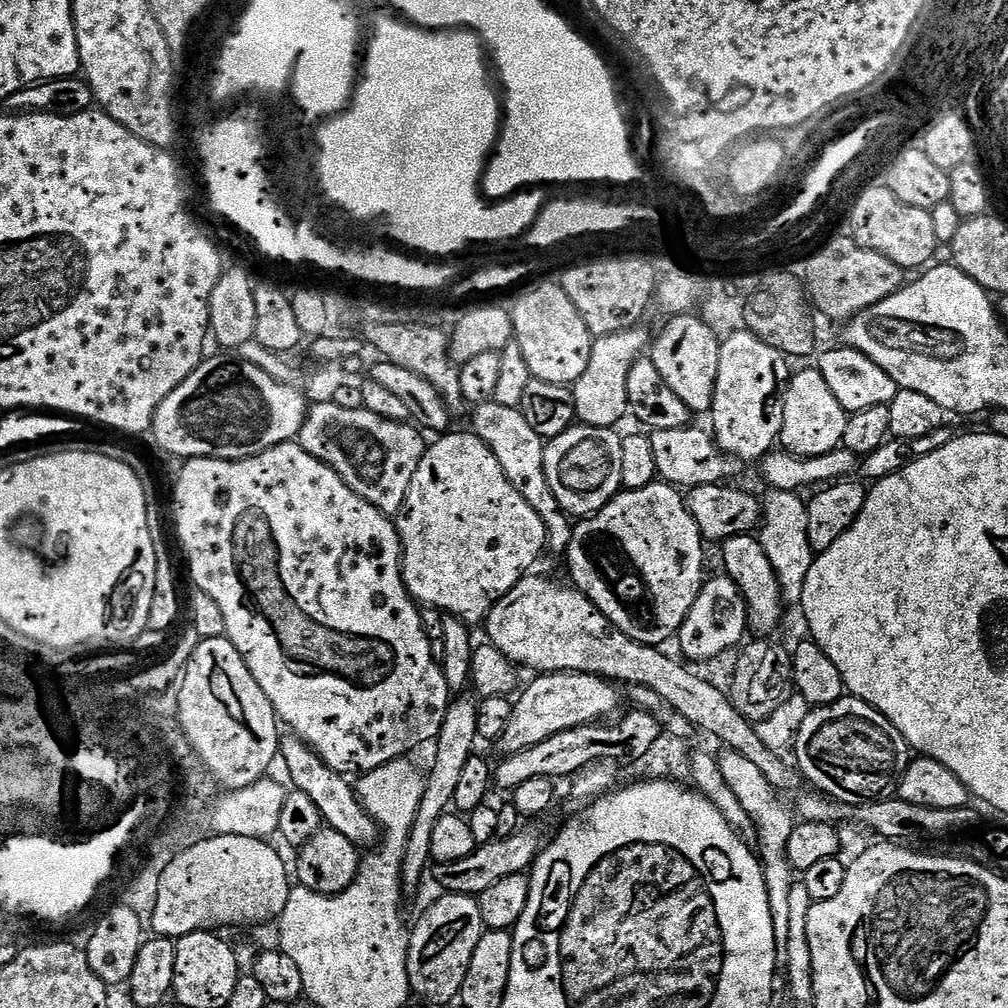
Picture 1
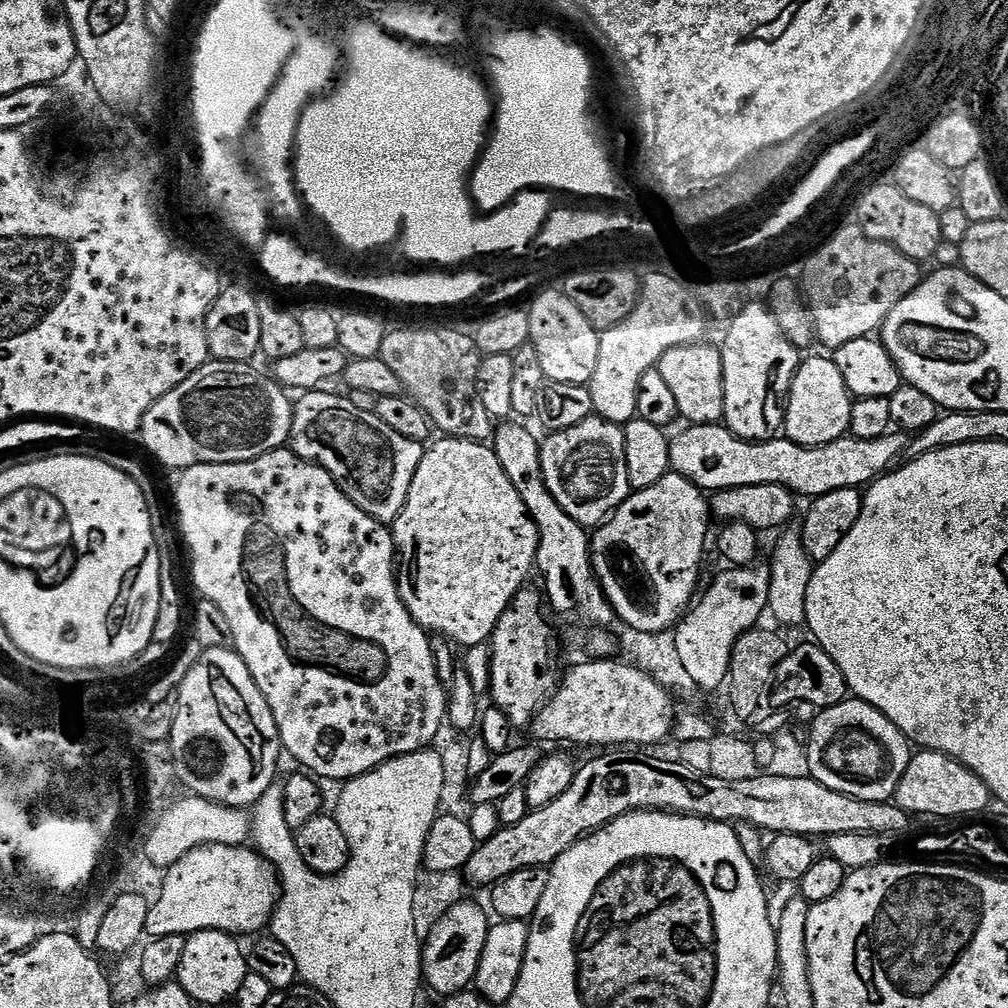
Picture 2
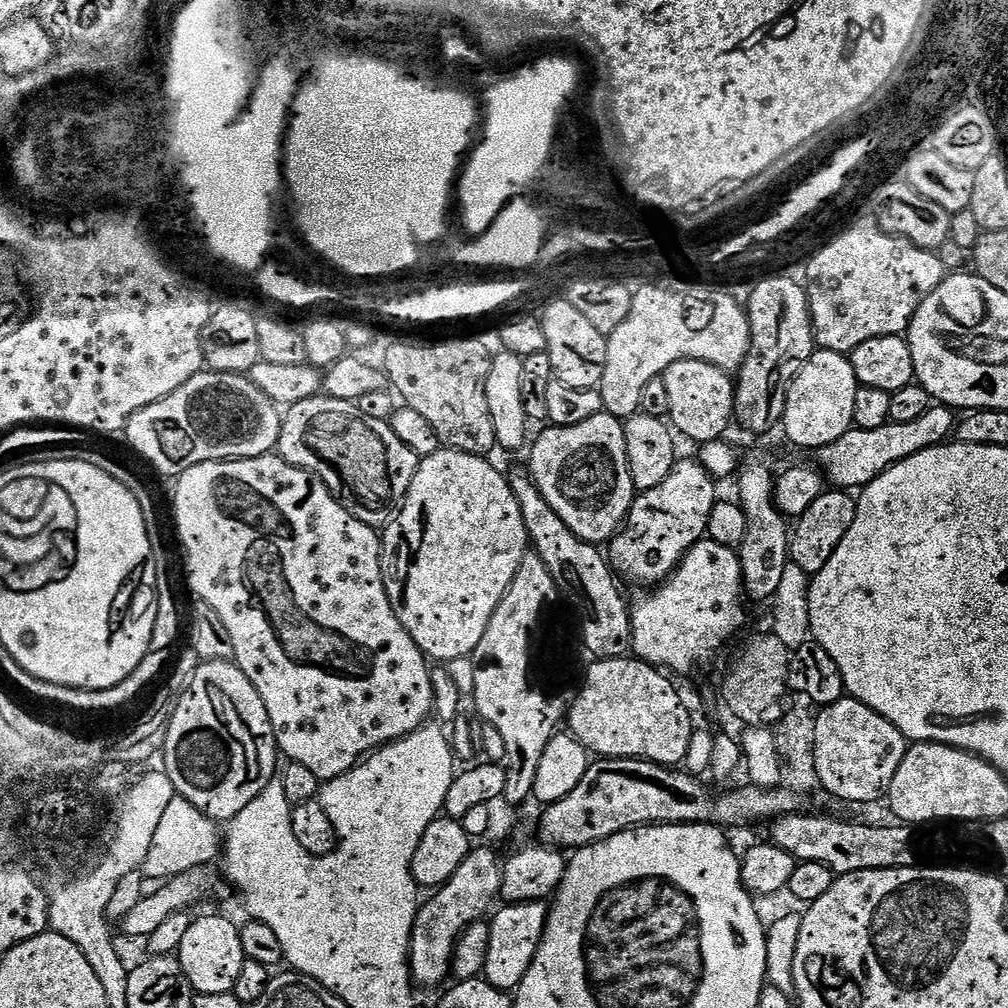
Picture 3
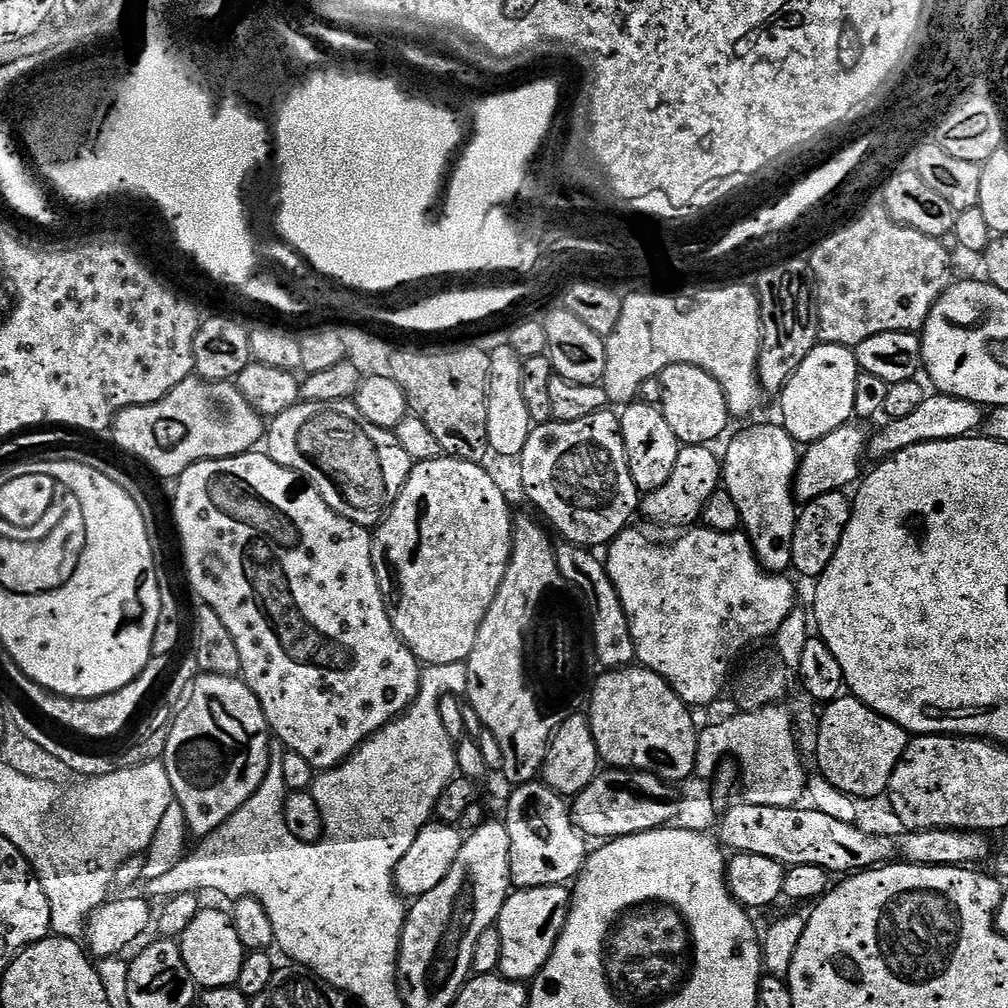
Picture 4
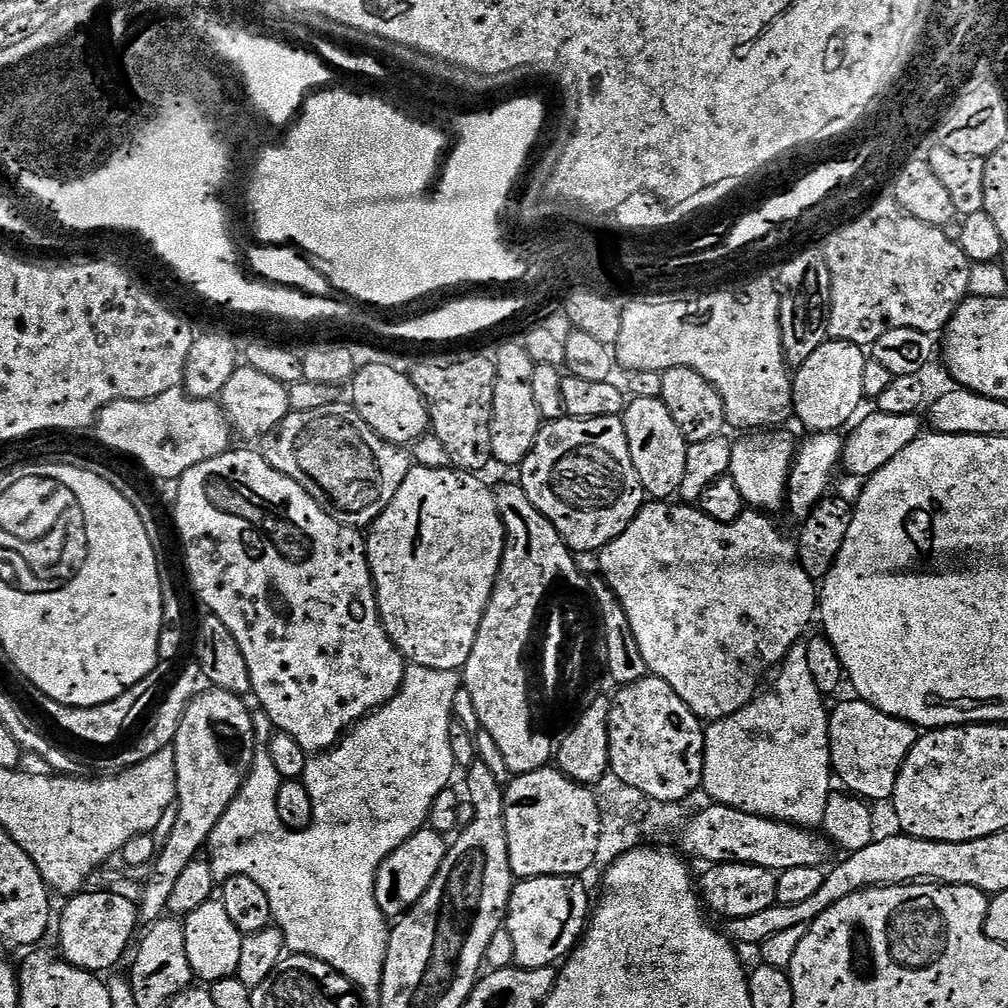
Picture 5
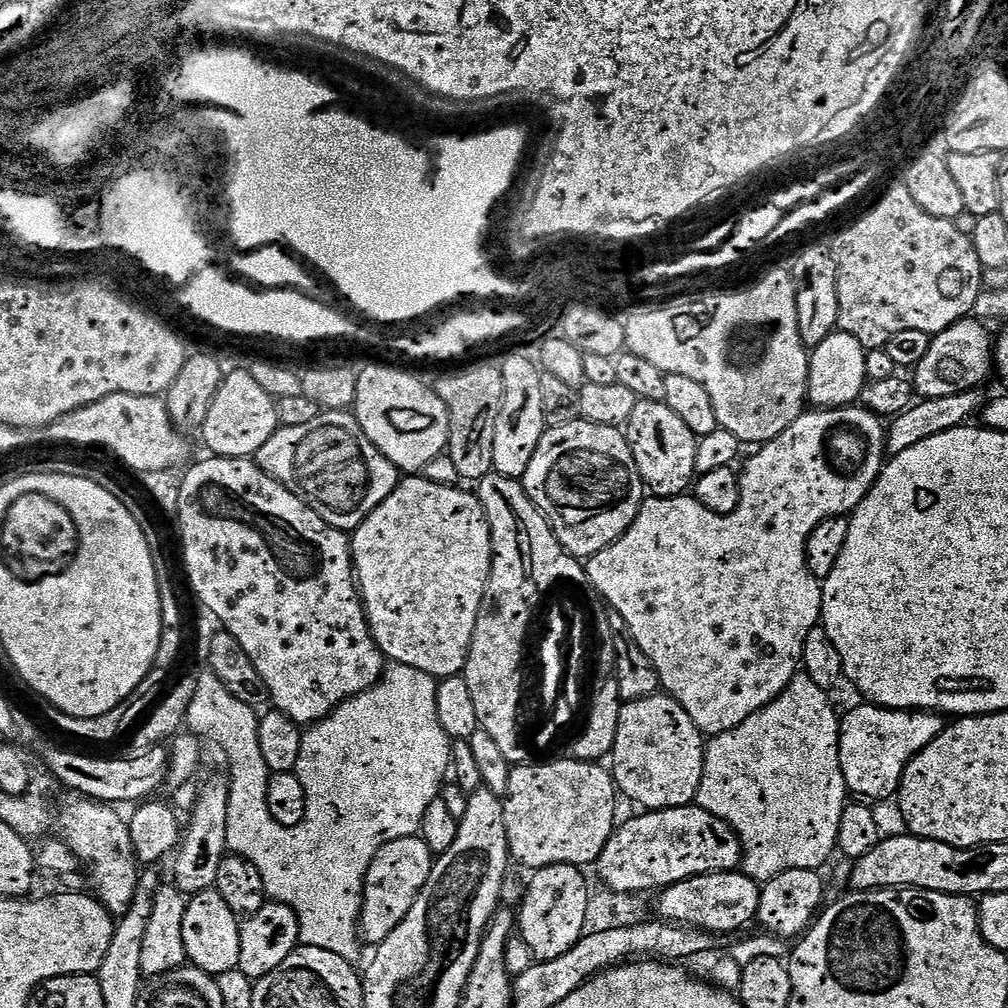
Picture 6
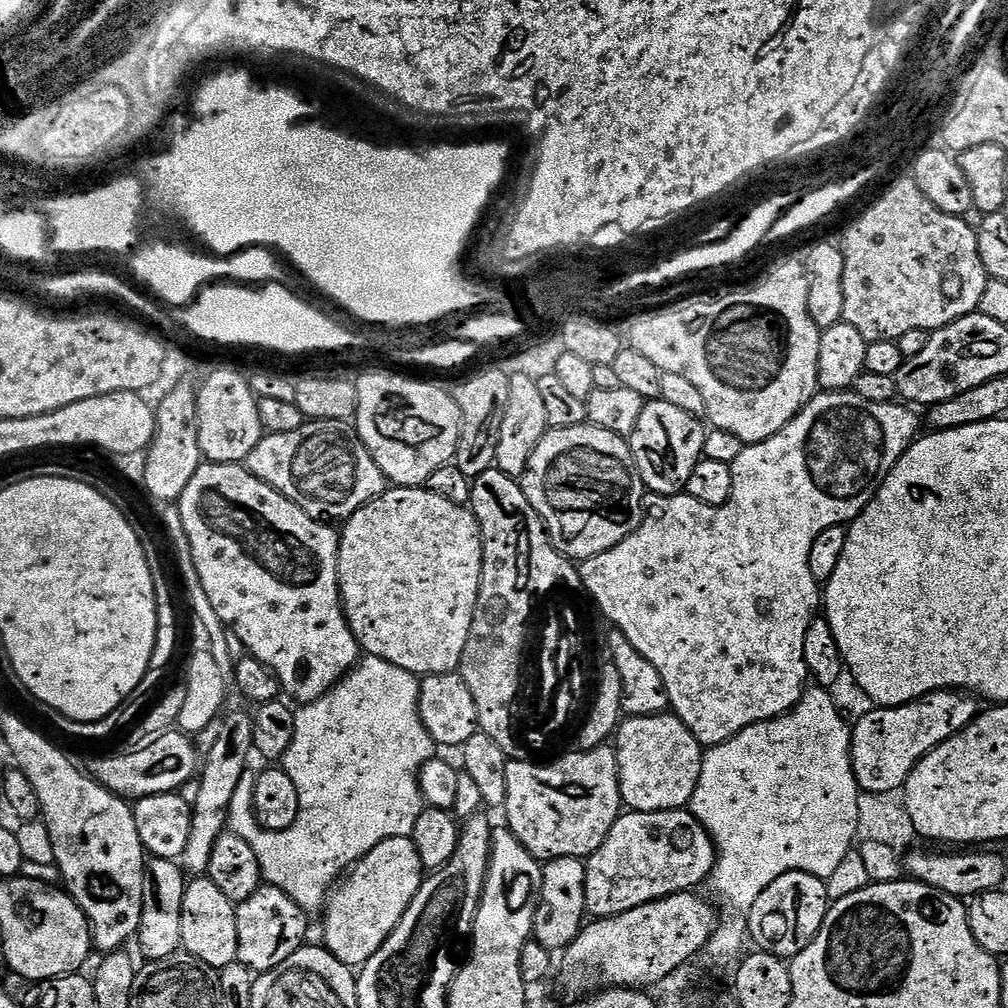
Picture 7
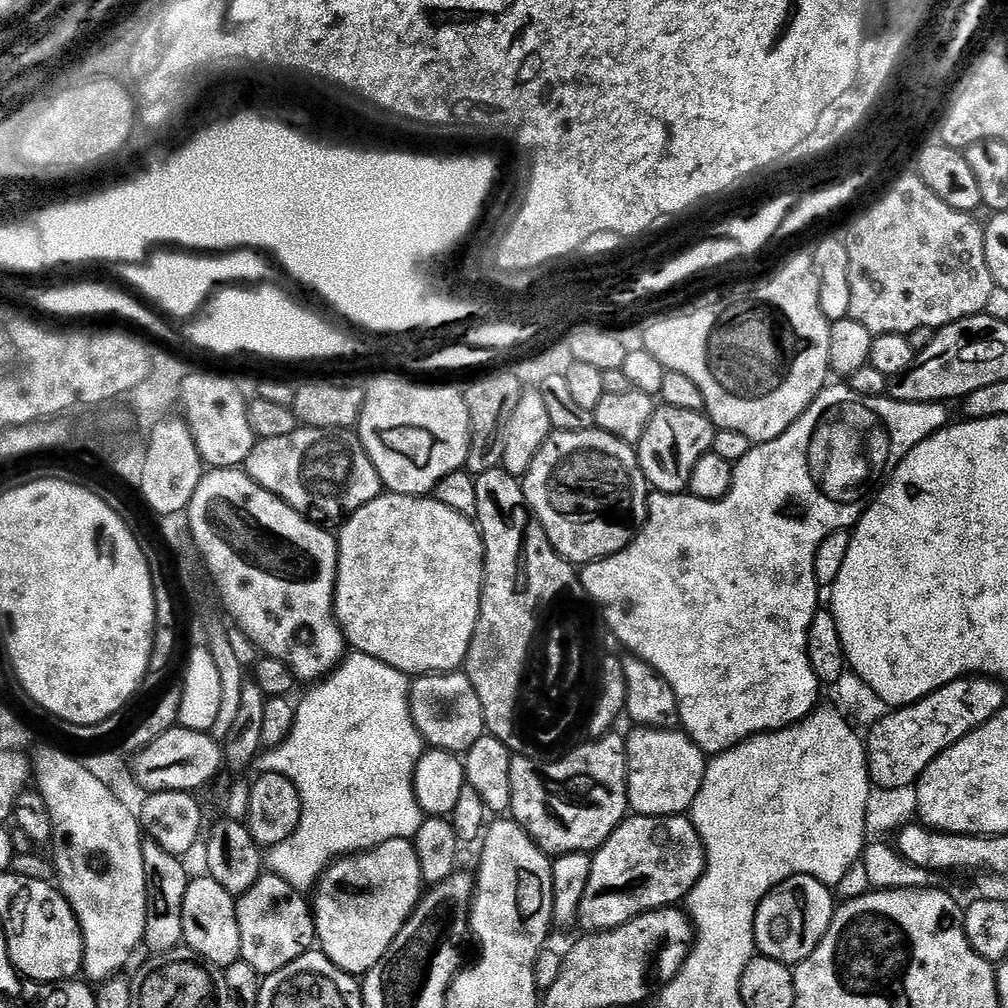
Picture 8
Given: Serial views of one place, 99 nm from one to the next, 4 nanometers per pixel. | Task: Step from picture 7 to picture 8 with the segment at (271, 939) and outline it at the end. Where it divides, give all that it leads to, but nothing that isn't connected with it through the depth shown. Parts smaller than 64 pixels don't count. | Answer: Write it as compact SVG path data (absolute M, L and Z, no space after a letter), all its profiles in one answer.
M262 874L250 890L243 892L236 900L236 917L238 918L238 938L240 939L240 959L244 960L259 976L266 977L282 970L282 966L290 966L302 954L313 951L317 947L316 918L311 903L304 901L305 893L299 888L290 886L282 878L271 874Z

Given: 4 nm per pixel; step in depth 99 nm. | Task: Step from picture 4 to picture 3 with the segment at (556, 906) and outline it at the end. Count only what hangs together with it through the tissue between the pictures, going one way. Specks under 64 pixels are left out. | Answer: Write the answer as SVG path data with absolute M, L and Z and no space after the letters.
M538 900L525 904L505 903L500 907L495 909L496 917L488 924L490 946L486 954L482 976L483 979L489 980L494 987L511 993L519 988L522 978L526 978L526 970L530 970L534 956L538 954L550 908L547 903Z

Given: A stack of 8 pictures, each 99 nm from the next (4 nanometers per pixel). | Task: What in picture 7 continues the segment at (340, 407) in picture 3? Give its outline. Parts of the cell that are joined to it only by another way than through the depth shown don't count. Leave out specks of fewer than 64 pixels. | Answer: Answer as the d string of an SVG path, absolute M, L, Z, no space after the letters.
M311 420L290 434L269 432L250 450L246 467L262 482L281 492L310 518L346 522L362 506L386 490L378 462L347 420Z

